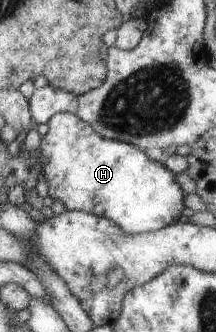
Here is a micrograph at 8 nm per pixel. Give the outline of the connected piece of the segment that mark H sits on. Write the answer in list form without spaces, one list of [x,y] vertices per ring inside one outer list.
[[[59,112],[46,123],[48,130],[40,139],[40,153],[47,159],[42,161],[42,176],[47,181],[46,195],[57,199],[65,210],[79,210],[97,217],[107,218],[125,233],[152,232],[177,222],[183,211],[183,193],[179,184],[162,161],[149,159],[133,144],[103,139],[87,122],[76,115]]]

